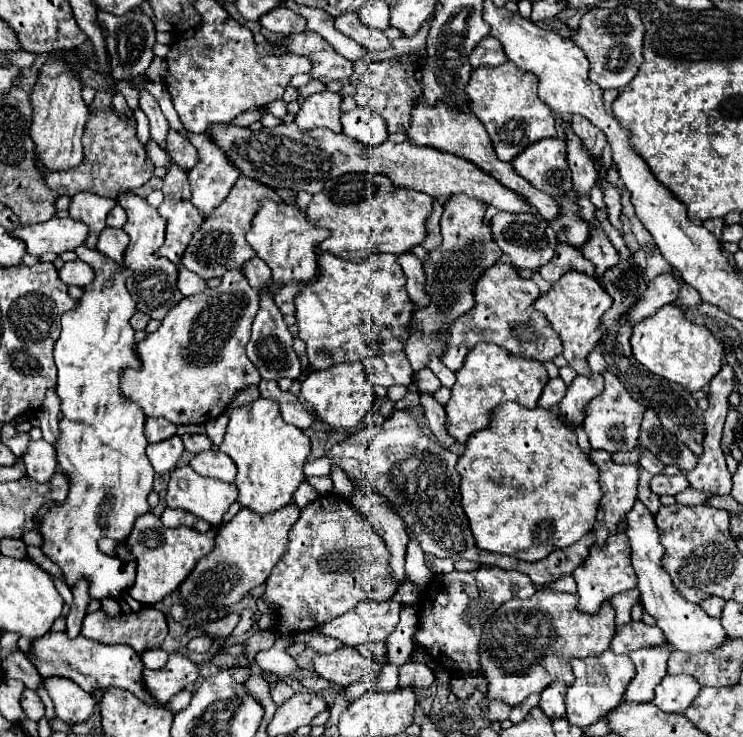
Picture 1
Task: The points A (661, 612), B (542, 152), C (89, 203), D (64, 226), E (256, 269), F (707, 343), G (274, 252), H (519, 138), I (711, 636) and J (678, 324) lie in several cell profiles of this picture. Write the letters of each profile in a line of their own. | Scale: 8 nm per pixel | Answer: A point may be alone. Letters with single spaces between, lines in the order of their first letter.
A I
B
C
D
E
F J
G
H

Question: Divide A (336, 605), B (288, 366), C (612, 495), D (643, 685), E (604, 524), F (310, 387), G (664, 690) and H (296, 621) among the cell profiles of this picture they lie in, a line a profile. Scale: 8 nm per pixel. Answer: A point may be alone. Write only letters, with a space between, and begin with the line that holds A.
A H
B
C E
D
F
G

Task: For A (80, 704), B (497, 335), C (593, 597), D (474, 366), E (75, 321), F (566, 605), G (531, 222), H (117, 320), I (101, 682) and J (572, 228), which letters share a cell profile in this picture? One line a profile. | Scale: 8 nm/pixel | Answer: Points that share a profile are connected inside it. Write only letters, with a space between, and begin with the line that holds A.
A
B
C
D
E H
F
G
I
J

